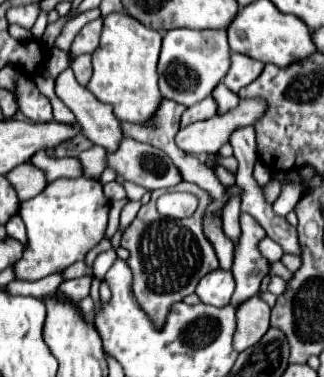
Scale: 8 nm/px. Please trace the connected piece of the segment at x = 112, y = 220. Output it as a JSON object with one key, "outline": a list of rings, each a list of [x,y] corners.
{"outline":[[[127,199],[123,201],[115,201],[111,203],[111,211],[109,211],[109,227],[105,231],[105,239],[111,239],[115,235],[115,231],[119,229],[119,213],[121,213],[121,207],[127,203]]]}

